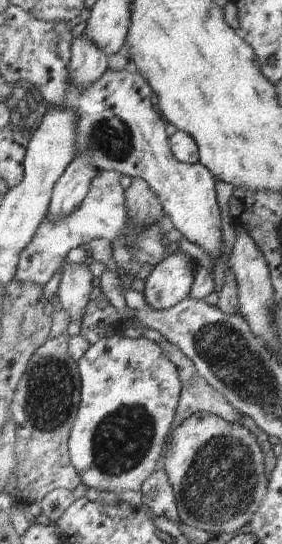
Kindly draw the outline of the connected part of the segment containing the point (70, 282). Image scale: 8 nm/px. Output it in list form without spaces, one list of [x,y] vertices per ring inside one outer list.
[[[85,264],[67,265],[61,275],[57,295],[59,305],[71,319],[65,332],[68,336],[81,334],[81,317],[89,304],[93,279],[92,272]]]

